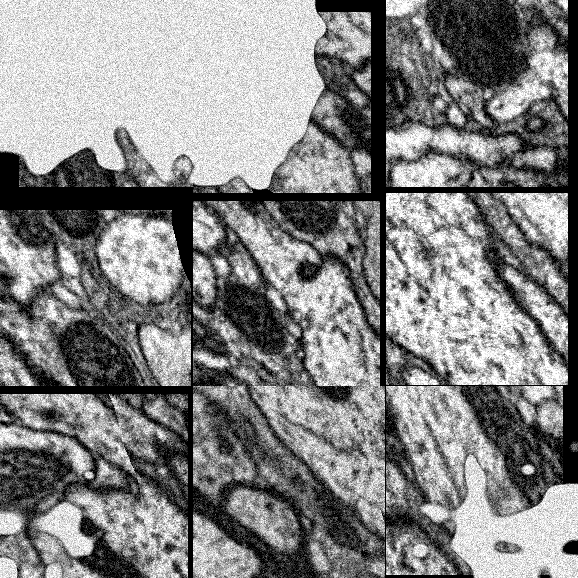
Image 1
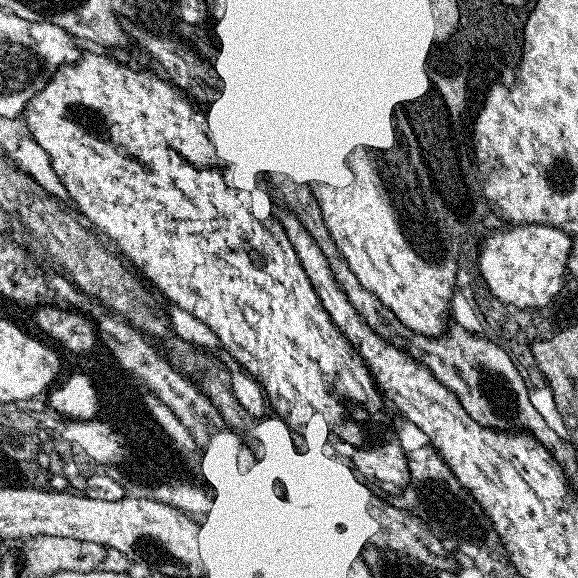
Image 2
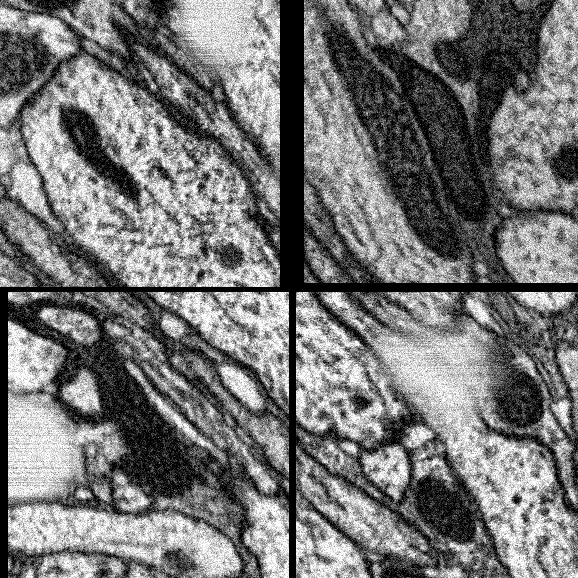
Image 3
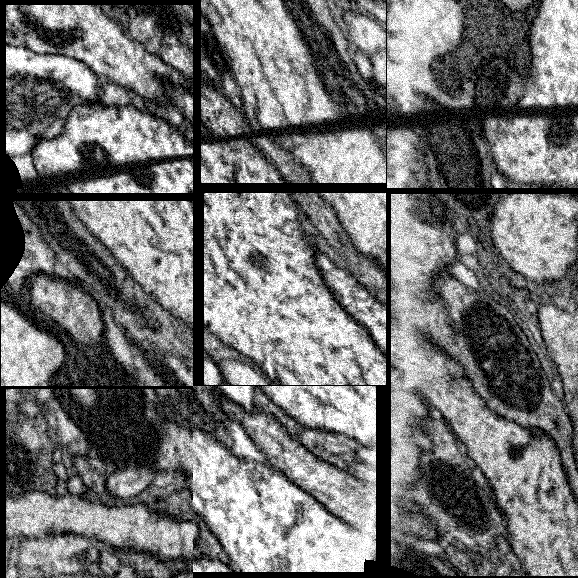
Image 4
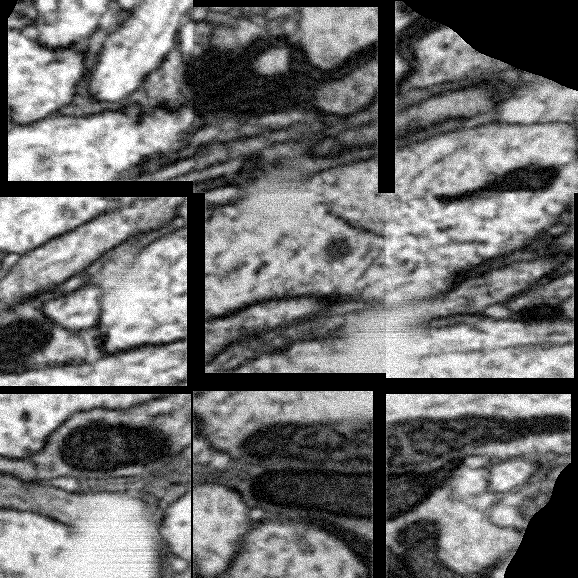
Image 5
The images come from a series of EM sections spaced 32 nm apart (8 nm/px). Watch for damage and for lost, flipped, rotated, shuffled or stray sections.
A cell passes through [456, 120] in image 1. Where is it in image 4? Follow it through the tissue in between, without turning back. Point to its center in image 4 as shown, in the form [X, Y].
[75, 484]

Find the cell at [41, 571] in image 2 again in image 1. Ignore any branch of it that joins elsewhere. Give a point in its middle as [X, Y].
[434, 176]

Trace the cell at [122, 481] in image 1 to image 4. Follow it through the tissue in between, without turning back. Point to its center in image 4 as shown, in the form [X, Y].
[114, 96]

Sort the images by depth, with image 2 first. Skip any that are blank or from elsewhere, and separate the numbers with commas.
2, 3, 5, 4, 1

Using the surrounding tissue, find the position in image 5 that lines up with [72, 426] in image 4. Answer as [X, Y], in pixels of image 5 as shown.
[249, 36]

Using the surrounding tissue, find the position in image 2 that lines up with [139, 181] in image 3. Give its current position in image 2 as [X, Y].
[158, 167]

